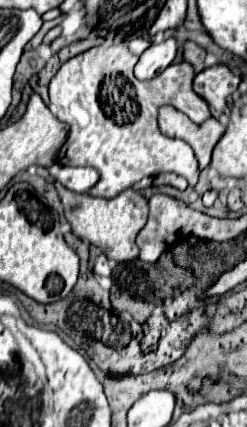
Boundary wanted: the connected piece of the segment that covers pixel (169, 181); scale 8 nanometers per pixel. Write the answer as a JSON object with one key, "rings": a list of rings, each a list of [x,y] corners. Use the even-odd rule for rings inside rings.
{"rings":[[[161,173],[161,175],[157,175],[153,185],[171,185],[171,187],[177,187],[181,191],[187,189],[187,181],[183,177],[179,177],[179,175],[175,175],[175,173]]]}

